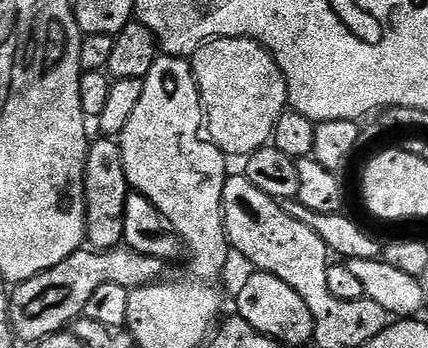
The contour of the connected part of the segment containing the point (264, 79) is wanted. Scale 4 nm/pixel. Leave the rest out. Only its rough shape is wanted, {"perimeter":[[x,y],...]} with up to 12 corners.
{"perimeter":[[251,38],[192,55],[208,137],[249,156],[287,109],[274,57]]}

